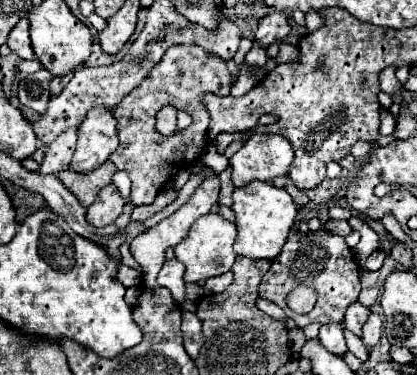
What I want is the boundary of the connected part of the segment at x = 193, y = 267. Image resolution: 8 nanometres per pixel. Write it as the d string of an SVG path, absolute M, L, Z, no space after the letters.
M209 213L205 217L199 217L197 225L191 225L187 241L181 241L175 247L175 259L185 265L185 275L183 275L185 281L187 283L203 283L205 279L209 279L213 275L221 275L225 271L229 271L237 257L233 251L235 237L237 237L235 223L223 219L221 215Z

